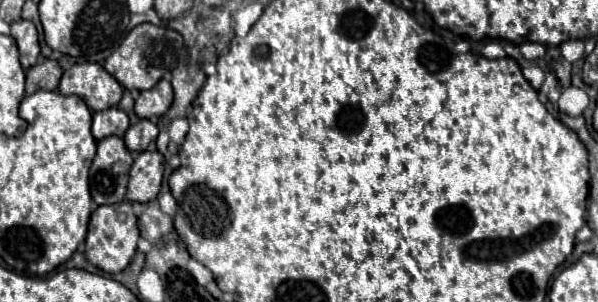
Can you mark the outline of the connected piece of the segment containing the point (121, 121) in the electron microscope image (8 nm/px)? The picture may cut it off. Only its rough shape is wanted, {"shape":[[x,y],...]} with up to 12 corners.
{"shape":[[112,106],[94,112],[92,136],[124,136],[130,122],[124,110]]}

